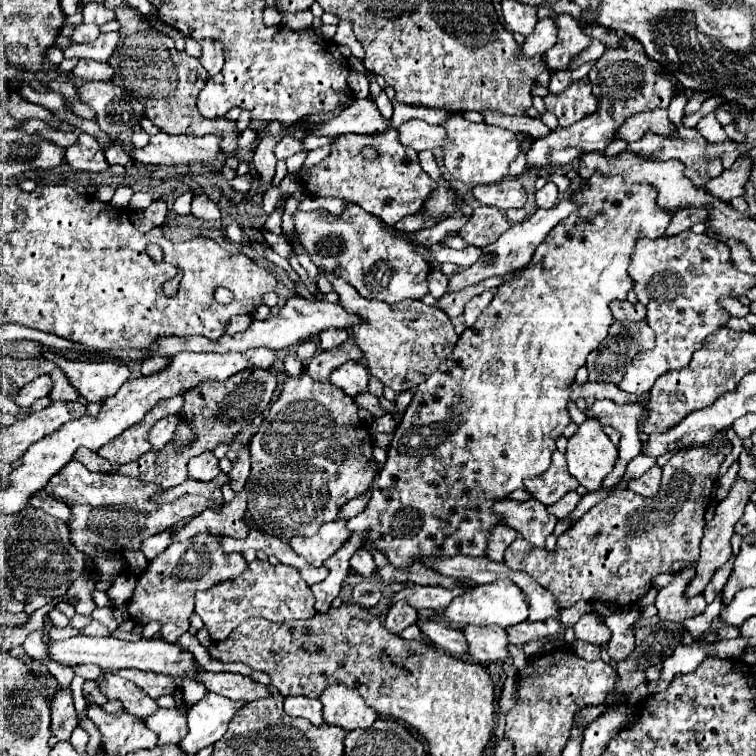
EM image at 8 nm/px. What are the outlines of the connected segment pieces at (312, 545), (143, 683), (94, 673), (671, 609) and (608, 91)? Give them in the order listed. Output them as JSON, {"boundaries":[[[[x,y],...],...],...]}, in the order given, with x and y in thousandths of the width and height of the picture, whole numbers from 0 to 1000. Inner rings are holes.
{"boundaries":[[[[442,688],[434,690],[429,696],[423,696],[423,701],[405,712],[405,709],[392,709],[384,714],[384,722],[392,733],[402,735],[413,749],[423,749],[431,738],[437,738],[460,712],[463,712],[463,701],[458,698],[460,688]]],[[[159,886],[156,889],[164,899],[177,902],[180,907],[185,907],[198,923],[209,923],[214,918],[230,918],[233,915],[233,899],[222,897],[217,892],[196,892],[188,886]]],[[[122,878],[101,881],[101,884],[98,884],[98,889],[101,889],[101,892],[106,892],[108,897],[114,897],[114,899],[130,899],[130,897],[135,897],[135,894],[138,894],[138,886],[132,886],[130,881],[122,881]]],[[[921,741],[913,743],[910,749],[905,749],[902,754],[897,754],[892,759],[892,767],[884,775],[873,778],[868,799],[865,799],[870,804],[873,820],[902,823],[907,817],[929,812],[929,807],[934,804],[934,794],[929,786],[923,786],[921,791],[905,791],[905,780],[910,775],[910,770],[915,767],[918,751],[921,751]]],[[[831,48],[823,50],[820,63],[802,66],[796,77],[788,79],[778,103],[791,130],[791,148],[770,156],[757,167],[749,169],[739,167],[738,172],[728,175],[725,180],[708,185],[701,198],[696,201],[697,225],[706,221],[722,222],[726,218],[754,217],[778,198],[799,201],[799,196],[812,185],[815,169],[823,167],[831,153],[836,153],[839,148],[849,148],[854,143],[884,143],[889,124],[894,124],[897,116],[894,103],[878,95],[870,82],[857,79],[852,63],[847,63],[847,56]]]]}

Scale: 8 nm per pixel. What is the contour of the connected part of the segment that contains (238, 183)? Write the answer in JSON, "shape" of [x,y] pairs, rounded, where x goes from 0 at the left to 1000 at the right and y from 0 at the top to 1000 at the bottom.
{"shape":[[[325,230],[325,233],[312,233],[312,235],[310,235],[307,241],[302,241],[302,243],[304,243],[304,249],[307,249],[310,254],[325,257],[325,254],[331,251],[333,241],[336,241],[336,233],[333,233],[333,230]]]}

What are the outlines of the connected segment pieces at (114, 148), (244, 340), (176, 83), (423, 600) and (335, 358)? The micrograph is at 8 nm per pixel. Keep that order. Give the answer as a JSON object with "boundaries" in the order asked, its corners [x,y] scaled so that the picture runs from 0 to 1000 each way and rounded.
{"boundaries":[[[[148,188],[148,193],[140,198],[140,212],[143,212],[146,220],[148,220],[148,217],[161,217],[161,220],[167,220],[167,217],[172,214],[172,206],[167,204],[167,198],[164,198],[156,188]]],[[[386,392],[376,407],[370,407],[368,413],[362,413],[357,421],[352,423],[333,423],[333,429],[323,437],[323,439],[315,439],[310,444],[291,444],[288,450],[275,450],[270,444],[254,444],[254,447],[230,447],[230,444],[222,444],[222,447],[212,447],[201,463],[148,463],[146,468],[148,471],[156,471],[156,474],[164,474],[164,476],[190,476],[190,474],[198,474],[198,471],[222,471],[228,474],[230,468],[235,466],[243,466],[243,463],[254,463],[254,466],[304,466],[304,463],[315,463],[315,466],[323,466],[328,460],[360,460],[360,463],[378,463],[381,458],[386,455],[394,455],[399,450],[407,450],[418,442],[423,442],[426,437],[431,434],[463,434],[468,429],[476,429],[476,421],[474,418],[466,418],[460,415],[452,405],[447,402],[437,402],[437,399],[426,399],[426,397],[402,397],[399,392]]],[[[156,8],[151,16],[153,26],[159,29],[159,56],[148,77],[143,77],[143,85],[151,90],[148,111],[164,116],[169,124],[185,132],[190,138],[190,156],[201,159],[220,177],[286,177],[294,183],[291,196],[299,204],[312,204],[312,161],[302,161],[296,156],[267,159],[267,151],[259,143],[259,130],[275,103],[275,95],[267,90],[265,79],[251,77],[246,69],[235,69],[230,63],[230,53],[198,34],[196,26],[175,8]]],[[[542,772],[521,788],[521,796],[524,794],[537,794],[548,807],[558,807],[558,804],[587,807],[603,788],[608,788],[614,783],[616,783],[616,775],[603,775],[603,780],[587,780],[582,775]]],[[[455,452],[434,466],[421,466],[410,481],[407,481],[407,495],[415,500],[415,503],[434,503],[437,492],[447,484],[452,484],[455,479],[463,479],[463,476],[476,476],[481,474],[479,463],[471,458],[471,455],[463,455],[463,452]]]]}

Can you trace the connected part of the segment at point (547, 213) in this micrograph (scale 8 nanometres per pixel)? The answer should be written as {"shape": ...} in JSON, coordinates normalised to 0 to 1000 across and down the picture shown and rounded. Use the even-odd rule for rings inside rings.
{"shape":[[[746,262],[741,270],[735,270],[735,275],[728,275],[728,278],[717,278],[717,275],[714,275],[714,278],[709,278],[701,288],[696,288],[693,294],[675,299],[675,304],[667,307],[653,323],[638,328],[640,336],[632,341],[632,347],[630,347],[624,354],[608,357],[606,362],[598,362],[598,365],[593,368],[593,386],[603,386],[603,384],[611,384],[611,381],[616,381],[616,378],[632,376],[632,373],[638,373],[638,370],[643,370],[643,368],[667,365],[667,362],[672,362],[672,360],[680,360],[680,357],[696,352],[696,349],[704,344],[704,336],[706,336],[709,325],[712,325],[714,320],[720,320],[722,310],[725,310],[741,291],[746,291],[751,283],[762,280],[762,278],[765,278],[765,272],[759,270],[759,265],[757,265],[757,262]]]}

